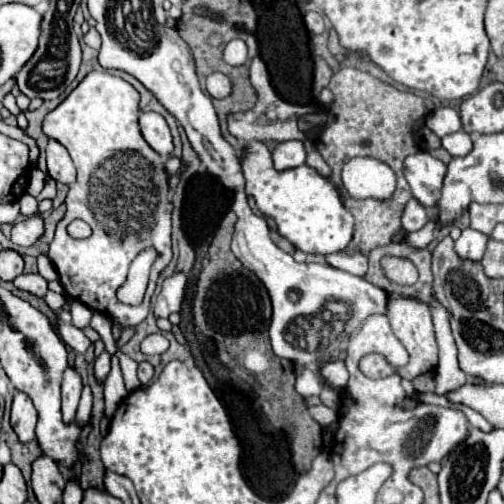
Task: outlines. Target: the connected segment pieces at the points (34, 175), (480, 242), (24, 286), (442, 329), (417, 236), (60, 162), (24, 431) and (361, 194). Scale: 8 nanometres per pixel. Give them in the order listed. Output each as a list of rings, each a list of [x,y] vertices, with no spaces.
[[[37,167],[31,168],[28,177],[28,185],[26,192],[30,195],[38,195],[40,193],[40,188],[44,187],[44,182],[47,174],[39,170]]]
[[[466,228],[466,230],[462,230],[462,236],[456,240],[456,254],[462,260],[476,260],[478,262],[484,256],[486,242],[488,242],[488,238],[484,234],[480,234],[478,230]]]
[[[20,274],[18,278],[14,278],[14,286],[18,290],[26,290],[38,298],[44,298],[44,294],[48,290],[48,282],[40,274]]]
[[[434,298],[432,300],[432,320],[436,328],[436,340],[440,346],[440,356],[438,356],[438,368],[436,368],[436,394],[448,394],[448,390],[458,390],[468,378],[460,370],[456,362],[456,344],[450,332],[448,324],[448,310]]]
[[[434,218],[434,220],[430,220],[422,230],[410,232],[408,238],[406,238],[406,242],[408,242],[410,246],[416,246],[416,248],[426,248],[426,246],[434,240],[434,232],[436,232],[438,226],[440,226],[440,224],[438,224],[438,220]]]
[[[50,140],[46,146],[46,160],[48,160],[48,174],[62,184],[72,184],[76,180],[76,168],[68,154],[68,150],[56,142]]]
[[[16,392],[10,410],[10,424],[22,444],[32,442],[36,438],[34,434],[36,422],[38,422],[38,414],[36,408],[32,406],[32,400],[24,392]]]
[[[352,158],[342,170],[344,188],[352,198],[388,198],[394,190],[394,174],[374,158]]]

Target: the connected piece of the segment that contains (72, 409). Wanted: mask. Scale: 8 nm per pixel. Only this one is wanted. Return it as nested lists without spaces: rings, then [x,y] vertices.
[[[68,366],[64,372],[64,382],[62,382],[62,416],[64,416],[64,422],[74,420],[80,394],[82,394],[82,378],[76,372],[76,368]]]

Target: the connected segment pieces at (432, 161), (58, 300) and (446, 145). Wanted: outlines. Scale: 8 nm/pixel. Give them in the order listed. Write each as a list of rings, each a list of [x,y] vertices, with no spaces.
[[[426,150],[404,160],[404,176],[412,188],[412,196],[428,210],[432,210],[440,200],[444,174],[444,162],[430,156]]]
[[[48,290],[48,294],[46,294],[46,304],[56,312],[56,310],[60,310],[60,308],[70,308],[70,300],[66,298],[66,294],[56,294],[56,292],[52,292],[52,290]]]
[[[458,130],[442,138],[442,148],[448,150],[450,156],[466,156],[472,150],[472,136],[464,130]]]

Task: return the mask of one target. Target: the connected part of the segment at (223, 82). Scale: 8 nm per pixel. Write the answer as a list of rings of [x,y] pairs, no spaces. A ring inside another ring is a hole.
[[[216,72],[216,74],[210,74],[208,80],[206,80],[206,90],[208,94],[215,99],[223,99],[231,92],[232,84],[230,80],[225,76]]]

